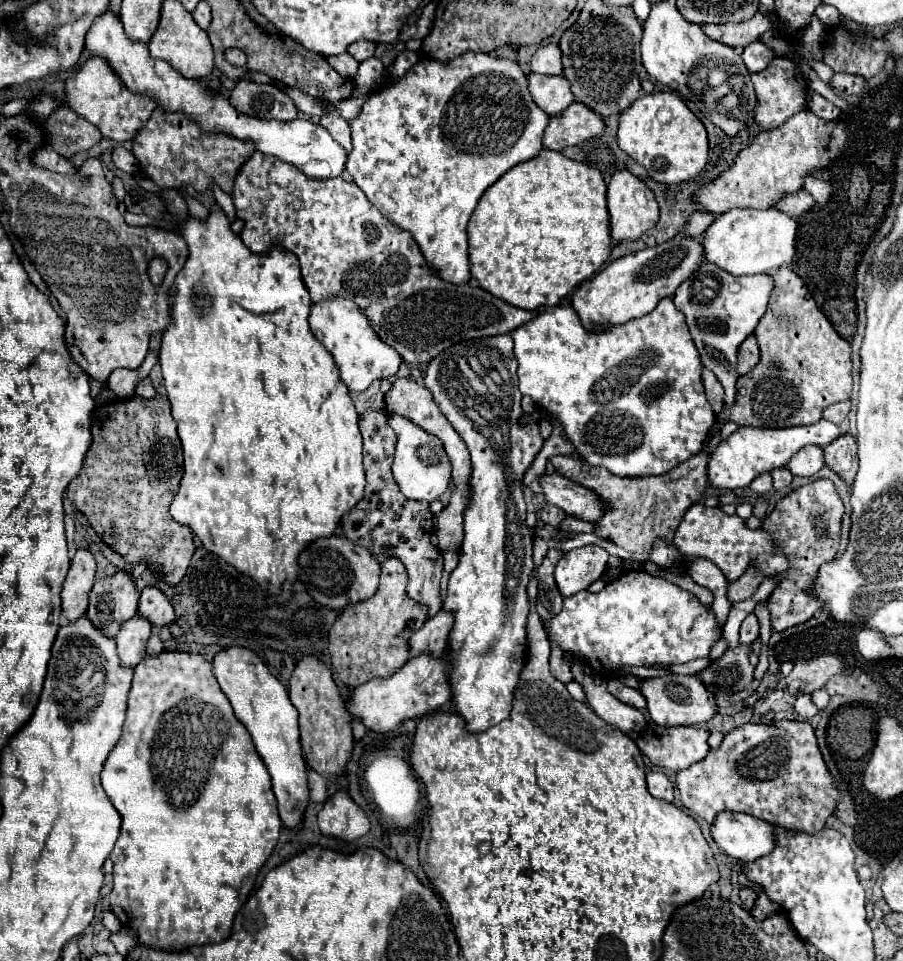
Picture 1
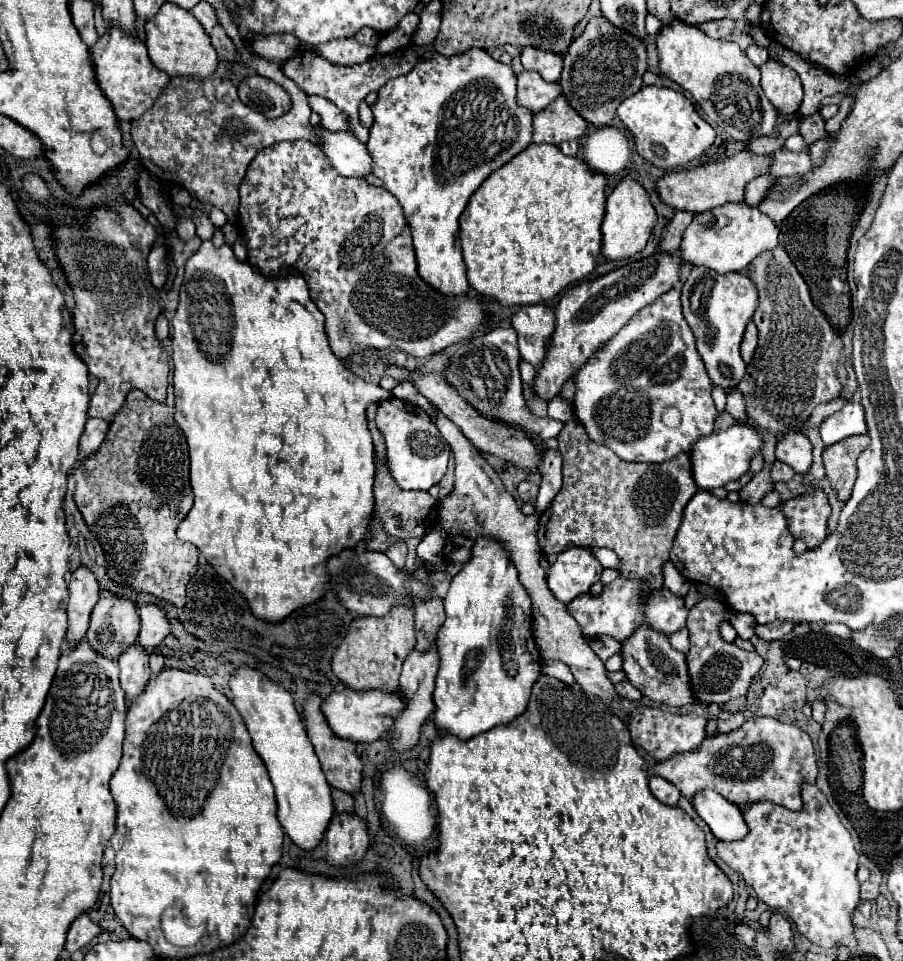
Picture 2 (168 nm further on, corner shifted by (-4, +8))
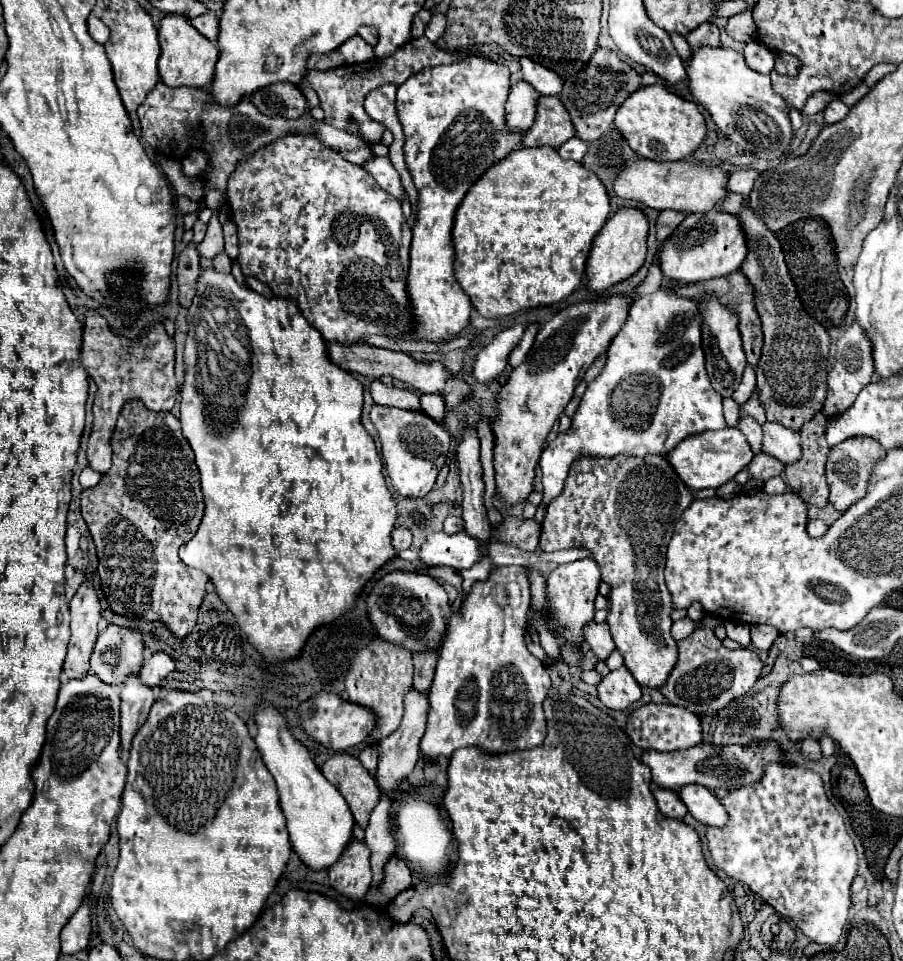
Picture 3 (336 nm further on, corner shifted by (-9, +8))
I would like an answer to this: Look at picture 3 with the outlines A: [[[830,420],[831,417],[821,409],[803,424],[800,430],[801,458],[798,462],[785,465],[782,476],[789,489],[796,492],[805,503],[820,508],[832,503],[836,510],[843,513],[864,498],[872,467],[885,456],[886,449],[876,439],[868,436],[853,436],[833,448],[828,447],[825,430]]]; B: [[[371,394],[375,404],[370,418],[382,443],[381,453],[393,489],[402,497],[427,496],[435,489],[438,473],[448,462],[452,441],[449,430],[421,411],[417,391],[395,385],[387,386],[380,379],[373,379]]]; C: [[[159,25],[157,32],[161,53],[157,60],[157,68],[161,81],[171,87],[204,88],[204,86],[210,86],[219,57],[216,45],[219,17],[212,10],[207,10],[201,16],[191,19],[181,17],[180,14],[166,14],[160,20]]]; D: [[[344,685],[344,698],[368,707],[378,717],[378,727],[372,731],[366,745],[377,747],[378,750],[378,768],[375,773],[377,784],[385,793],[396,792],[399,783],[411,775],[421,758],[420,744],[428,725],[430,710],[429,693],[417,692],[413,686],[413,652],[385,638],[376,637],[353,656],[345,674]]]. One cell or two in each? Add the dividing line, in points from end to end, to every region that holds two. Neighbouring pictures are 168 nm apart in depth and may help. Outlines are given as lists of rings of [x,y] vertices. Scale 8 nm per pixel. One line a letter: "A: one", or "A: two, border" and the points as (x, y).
A: two, border (831, 448), (825, 462), (825, 478), (829, 502)
B: two, border (375, 403), (398, 406), (420, 411)
C: two, border (190, 19), (191, 25), (215, 44)
D: two, border (412, 685), (403, 696), (404, 710), (399, 725), (390, 734), (386, 735), (377, 746)

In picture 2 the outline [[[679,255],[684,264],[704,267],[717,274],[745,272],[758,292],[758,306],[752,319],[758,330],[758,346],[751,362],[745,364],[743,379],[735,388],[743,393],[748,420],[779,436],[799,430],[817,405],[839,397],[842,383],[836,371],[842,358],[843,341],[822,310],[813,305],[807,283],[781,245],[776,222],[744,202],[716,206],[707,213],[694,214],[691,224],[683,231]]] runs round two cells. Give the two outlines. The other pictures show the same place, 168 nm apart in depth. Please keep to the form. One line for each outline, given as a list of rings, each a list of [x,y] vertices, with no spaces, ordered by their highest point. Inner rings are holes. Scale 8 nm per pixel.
[[[744,202],[728,203],[707,210],[707,213],[694,214],[691,224],[683,231],[679,255],[684,264],[723,275],[747,271],[753,259],[764,250],[778,249],[780,245],[780,230],[776,222],[760,213],[757,207]]]
[[[782,245],[778,249],[764,250],[745,273],[758,292],[758,306],[752,319],[758,330],[758,346],[751,362],[745,364],[745,374],[735,389],[743,393],[748,420],[779,436],[799,430],[817,405],[839,397],[842,383],[836,371],[844,345],[822,310],[813,305],[807,283]]]

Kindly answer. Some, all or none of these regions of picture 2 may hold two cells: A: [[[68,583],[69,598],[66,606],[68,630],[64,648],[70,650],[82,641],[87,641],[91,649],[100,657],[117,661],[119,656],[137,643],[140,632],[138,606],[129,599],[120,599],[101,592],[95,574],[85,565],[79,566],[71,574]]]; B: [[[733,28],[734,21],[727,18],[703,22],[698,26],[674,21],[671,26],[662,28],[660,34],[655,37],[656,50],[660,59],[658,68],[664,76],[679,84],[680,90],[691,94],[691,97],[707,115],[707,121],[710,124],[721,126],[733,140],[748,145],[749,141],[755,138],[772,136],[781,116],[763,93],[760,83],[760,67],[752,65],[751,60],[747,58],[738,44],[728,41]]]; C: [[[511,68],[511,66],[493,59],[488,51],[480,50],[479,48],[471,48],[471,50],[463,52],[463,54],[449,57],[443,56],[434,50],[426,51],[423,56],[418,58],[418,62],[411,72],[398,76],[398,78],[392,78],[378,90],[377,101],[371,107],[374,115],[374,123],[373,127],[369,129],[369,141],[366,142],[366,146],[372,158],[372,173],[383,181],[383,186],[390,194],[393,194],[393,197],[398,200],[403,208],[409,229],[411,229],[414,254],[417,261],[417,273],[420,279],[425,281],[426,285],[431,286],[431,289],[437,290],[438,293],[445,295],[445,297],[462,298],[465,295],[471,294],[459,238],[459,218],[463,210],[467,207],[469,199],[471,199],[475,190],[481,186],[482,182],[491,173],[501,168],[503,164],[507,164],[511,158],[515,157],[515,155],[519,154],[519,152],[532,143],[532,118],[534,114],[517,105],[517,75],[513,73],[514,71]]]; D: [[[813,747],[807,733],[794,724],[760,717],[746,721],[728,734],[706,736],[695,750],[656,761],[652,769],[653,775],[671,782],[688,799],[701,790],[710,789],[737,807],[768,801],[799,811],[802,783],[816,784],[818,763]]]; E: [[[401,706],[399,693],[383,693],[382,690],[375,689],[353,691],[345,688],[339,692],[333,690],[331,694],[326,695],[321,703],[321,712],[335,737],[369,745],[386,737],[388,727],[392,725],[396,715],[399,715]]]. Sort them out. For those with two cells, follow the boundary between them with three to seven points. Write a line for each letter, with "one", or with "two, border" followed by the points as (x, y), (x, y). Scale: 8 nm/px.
A: two, border (101, 592), (91, 610), (85, 639)
B: two, border (698, 26), (709, 37), (727, 39)
C: one
D: one
E: one

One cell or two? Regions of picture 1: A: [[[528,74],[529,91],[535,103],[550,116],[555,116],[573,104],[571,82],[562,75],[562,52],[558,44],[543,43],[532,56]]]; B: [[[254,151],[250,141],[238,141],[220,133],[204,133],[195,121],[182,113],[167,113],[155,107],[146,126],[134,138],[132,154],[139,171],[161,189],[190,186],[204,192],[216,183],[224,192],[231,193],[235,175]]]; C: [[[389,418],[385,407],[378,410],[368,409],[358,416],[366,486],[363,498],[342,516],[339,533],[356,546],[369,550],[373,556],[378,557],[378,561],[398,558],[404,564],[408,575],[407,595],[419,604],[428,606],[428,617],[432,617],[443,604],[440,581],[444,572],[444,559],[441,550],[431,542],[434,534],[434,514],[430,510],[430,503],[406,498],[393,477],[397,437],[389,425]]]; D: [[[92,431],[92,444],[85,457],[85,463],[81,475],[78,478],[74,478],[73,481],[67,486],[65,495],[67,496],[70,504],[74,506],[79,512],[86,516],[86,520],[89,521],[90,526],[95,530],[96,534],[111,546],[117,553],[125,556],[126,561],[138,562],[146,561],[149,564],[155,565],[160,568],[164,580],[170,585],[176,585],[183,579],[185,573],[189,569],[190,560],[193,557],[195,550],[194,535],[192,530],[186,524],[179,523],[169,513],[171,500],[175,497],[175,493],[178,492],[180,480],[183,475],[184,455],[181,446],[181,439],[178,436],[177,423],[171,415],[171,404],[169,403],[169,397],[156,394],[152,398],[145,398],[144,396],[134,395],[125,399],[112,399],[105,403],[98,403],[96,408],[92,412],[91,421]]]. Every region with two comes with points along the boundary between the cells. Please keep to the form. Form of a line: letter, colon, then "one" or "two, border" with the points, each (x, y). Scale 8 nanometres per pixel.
A: two, border (531, 72), (546, 75), (561, 75)
B: one
C: one
D: one

